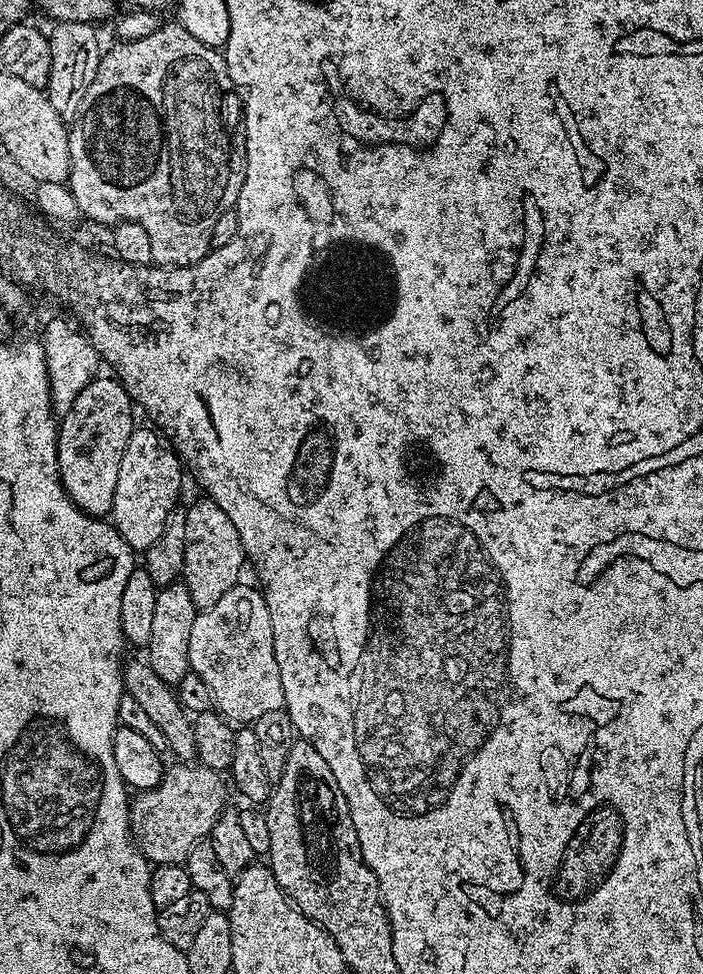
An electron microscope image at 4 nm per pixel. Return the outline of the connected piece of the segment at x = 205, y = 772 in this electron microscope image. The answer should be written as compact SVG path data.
M176 762L173 765L165 771L158 786L136 792L128 806L132 839L153 865L184 864L196 843L211 837L218 814L222 814L229 803L230 788L221 773L192 762Z

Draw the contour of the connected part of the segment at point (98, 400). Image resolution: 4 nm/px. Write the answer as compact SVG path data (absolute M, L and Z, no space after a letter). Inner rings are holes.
M97 375L74 398L70 410L63 413L56 438L60 481L66 494L87 516L97 518L111 513L114 486L118 486L118 466L122 466L122 454L134 431L134 405L128 391L119 380L104 375Z

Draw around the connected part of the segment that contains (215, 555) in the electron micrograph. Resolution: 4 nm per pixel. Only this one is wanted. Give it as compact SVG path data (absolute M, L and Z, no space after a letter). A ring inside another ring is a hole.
M201 498L193 502L184 512L186 518L186 562L182 582L190 590L190 598L194 598L194 606L203 610L214 606L226 590L241 583L240 571L246 568L244 547L238 538L238 530L234 530L234 522L226 518L222 506L218 502Z

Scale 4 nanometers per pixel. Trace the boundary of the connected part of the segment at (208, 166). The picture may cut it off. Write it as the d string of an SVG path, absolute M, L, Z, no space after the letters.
M177 22L161 23L154 34L146 34L137 40L116 42L112 49L105 51L100 58L100 69L94 74L94 82L86 90L86 98L82 98L82 106L78 106L76 119L71 121L68 141L70 142L70 174L66 181L74 194L74 202L78 202L81 217L93 220L96 224L115 226L123 220L138 222L146 235L150 237L152 259L157 265L169 268L189 268L212 248L214 222L222 218L222 214L235 205L244 181L244 153L239 147L232 148L232 140L224 129L224 120L220 117L220 103L224 100L224 91L232 88L232 79L223 55L217 49L204 45L188 33Z

